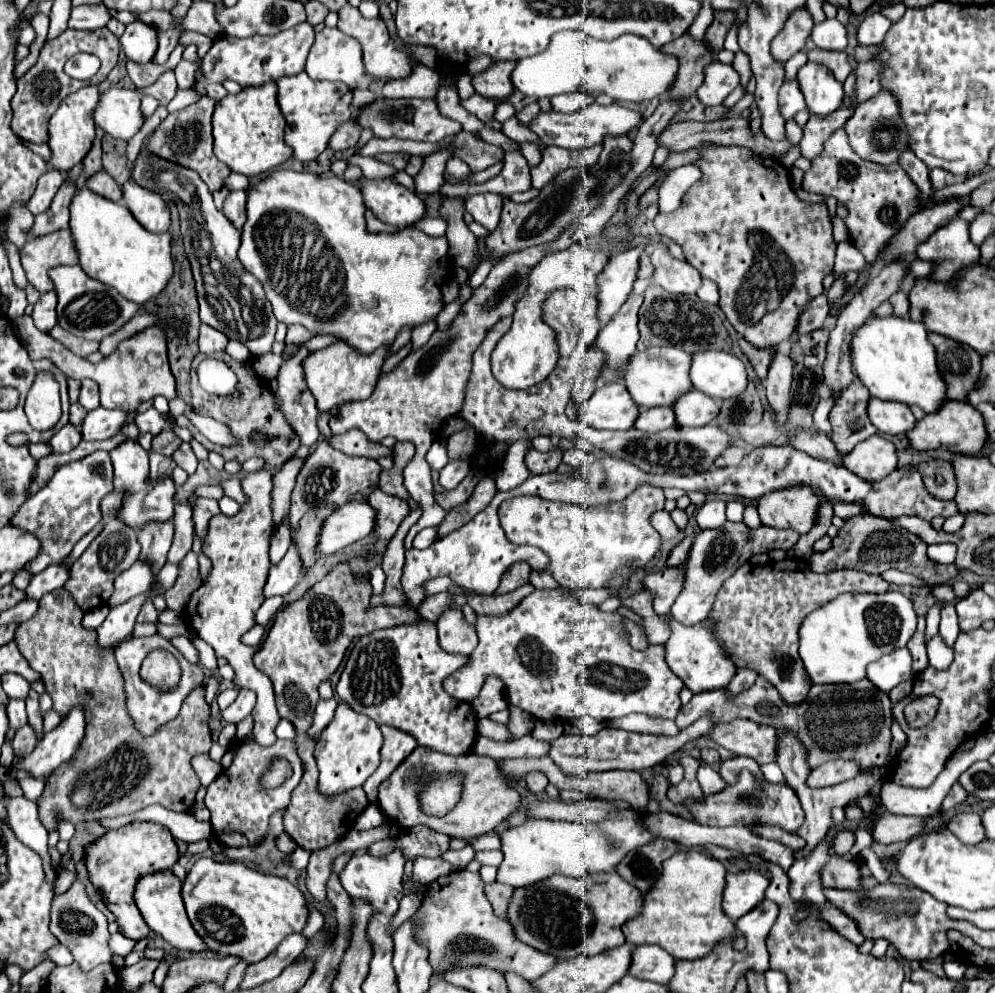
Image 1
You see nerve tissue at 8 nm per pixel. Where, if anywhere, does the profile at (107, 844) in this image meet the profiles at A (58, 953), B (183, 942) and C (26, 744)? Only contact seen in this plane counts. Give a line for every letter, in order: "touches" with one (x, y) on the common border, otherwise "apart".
A: apart
B: touches (136, 903)
C: apart

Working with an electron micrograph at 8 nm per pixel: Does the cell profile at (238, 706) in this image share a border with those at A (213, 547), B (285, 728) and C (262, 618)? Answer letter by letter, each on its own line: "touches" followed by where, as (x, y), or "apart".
A: touches (255, 697)
B: apart
C: apart

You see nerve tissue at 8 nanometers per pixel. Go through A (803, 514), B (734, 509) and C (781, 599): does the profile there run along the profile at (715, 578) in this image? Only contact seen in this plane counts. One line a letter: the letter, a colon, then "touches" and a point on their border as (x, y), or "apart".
A: touches (781, 528)
B: touches (734, 521)
C: touches (722, 585)

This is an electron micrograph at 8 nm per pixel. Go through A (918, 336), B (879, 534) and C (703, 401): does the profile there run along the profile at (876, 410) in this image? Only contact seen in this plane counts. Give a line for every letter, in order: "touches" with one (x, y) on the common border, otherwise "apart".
A: touches (891, 400)
B: apart
C: apart

